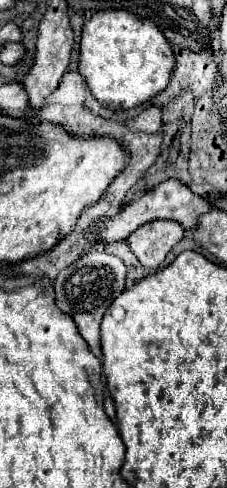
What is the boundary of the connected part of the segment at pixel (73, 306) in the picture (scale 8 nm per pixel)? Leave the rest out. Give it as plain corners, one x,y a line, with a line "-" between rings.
87,252
71,266
63,268
59,276
55,278
55,302
65,312
71,314
81,336
89,344
89,348
99,346
99,326
101,318
107,310
107,306
125,290
125,276
127,268
125,264
109,254
109,252

